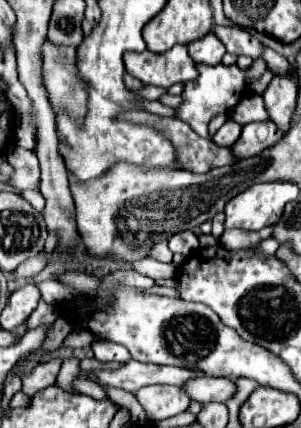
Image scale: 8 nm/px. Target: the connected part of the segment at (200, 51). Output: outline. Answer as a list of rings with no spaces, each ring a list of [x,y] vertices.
[[[214,31],[206,33],[206,37],[196,39],[188,45],[188,53],[196,63],[210,63],[218,65],[222,61],[222,55],[226,53],[226,47],[220,43]]]

